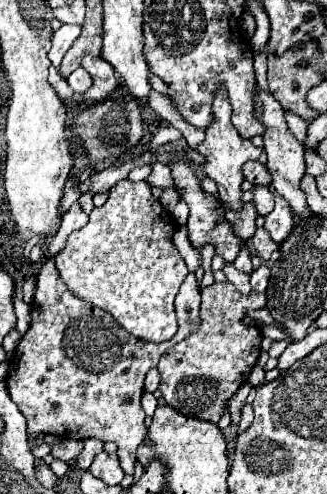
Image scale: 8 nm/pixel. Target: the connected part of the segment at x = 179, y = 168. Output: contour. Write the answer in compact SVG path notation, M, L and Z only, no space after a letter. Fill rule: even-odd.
M175 161L173 167L171 167L171 171L173 171L175 185L177 185L177 189L179 189L179 195L187 201L187 205L189 205L189 209L191 209L189 221L187 221L191 245L201 247L201 245L205 245L205 243L215 243L217 255L221 255L227 263L233 263L235 257L237 257L239 251L241 251L241 241L233 235L231 225L223 219L223 209L217 205L217 197L203 193L195 171L193 171L185 161Z

